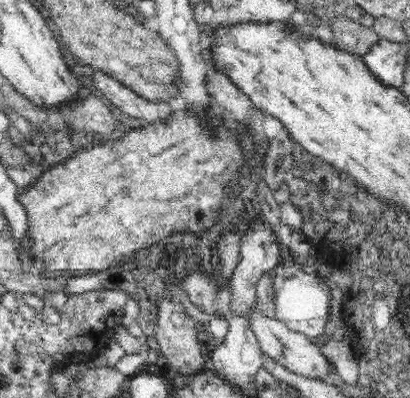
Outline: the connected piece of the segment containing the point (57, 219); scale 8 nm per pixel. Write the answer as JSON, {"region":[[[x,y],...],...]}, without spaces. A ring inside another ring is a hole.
{"region":[[[176,111],[176,113],[171,117],[171,120],[169,122],[166,122],[165,124],[163,123],[154,123],[154,124],[149,124],[143,127],[142,129],[139,129],[137,131],[131,131],[127,136],[122,136],[120,139],[115,139],[113,142],[106,143],[106,145],[100,145],[100,147],[94,147],[92,151],[86,151],[82,153],[76,158],[76,159],[71,159],[68,160],[63,166],[57,167],[57,168],[52,168],[51,170],[46,171],[44,175],[41,177],[41,180],[38,180],[35,184],[30,186],[30,189],[28,190],[28,193],[20,199],[21,202],[25,205],[25,208],[27,209],[27,218],[29,219],[29,232],[31,233],[31,237],[33,237],[33,249],[31,251],[31,255],[35,256],[40,256],[45,260],[45,267],[44,269],[48,270],[60,270],[60,271],[90,271],[90,272],[96,272],[100,271],[104,268],[106,268],[108,265],[113,265],[115,264],[118,259],[122,258],[122,255],[128,255],[128,253],[132,254],[134,251],[137,249],[142,249],[142,248],[148,248],[150,247],[150,243],[158,242],[161,239],[164,239],[164,237],[168,236],[168,233],[173,233],[175,230],[179,230],[182,232],[190,233],[190,235],[197,236],[201,233],[206,233],[208,235],[209,233],[209,228],[219,219],[219,213],[220,213],[220,208],[222,207],[222,198],[226,195],[229,194],[231,189],[226,188],[226,181],[228,179],[232,179],[232,187],[234,186],[233,184],[233,178],[236,175],[240,175],[238,171],[238,157],[240,157],[240,148],[238,148],[237,141],[235,139],[230,139],[227,136],[227,131],[225,131],[224,126],[222,126],[222,123],[217,127],[218,128],[218,133],[216,133],[216,137],[214,139],[211,139],[209,135],[207,135],[198,124],[196,124],[196,120],[190,116],[190,114],[186,114],[186,112],[182,111]]]}

